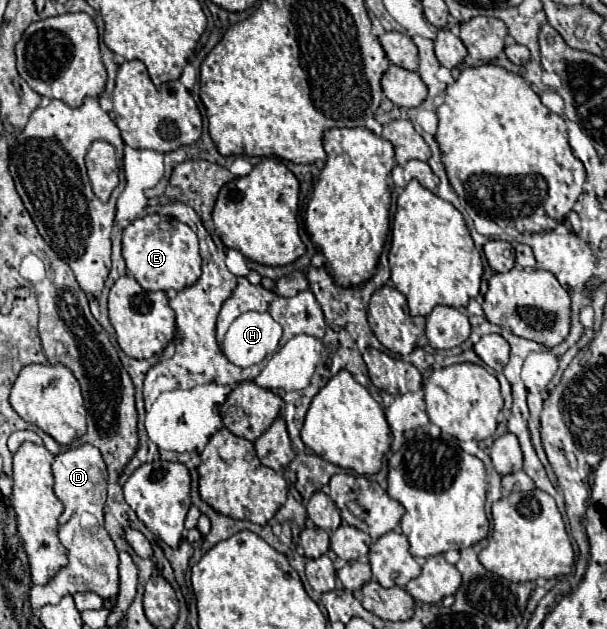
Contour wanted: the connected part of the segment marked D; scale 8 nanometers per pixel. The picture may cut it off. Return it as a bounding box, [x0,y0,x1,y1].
[30,445,118,611]

